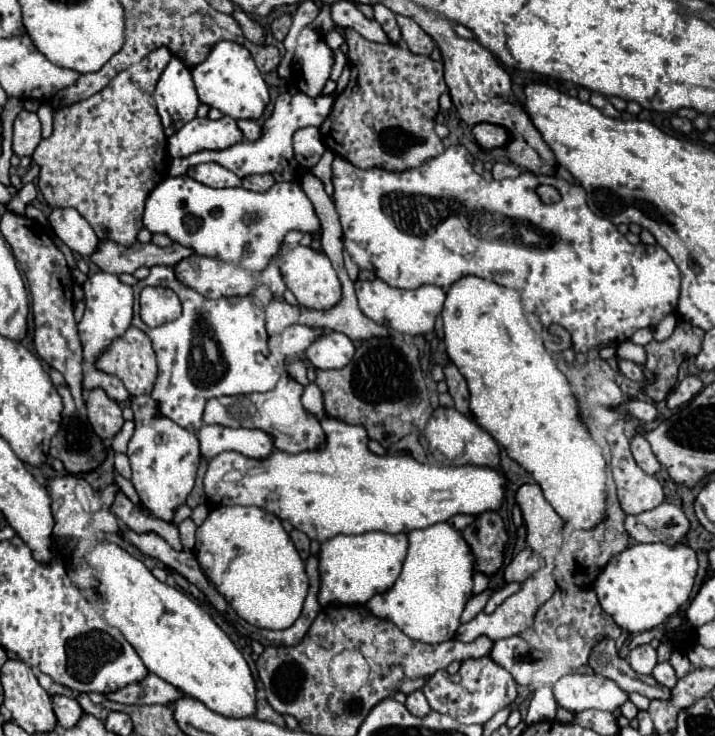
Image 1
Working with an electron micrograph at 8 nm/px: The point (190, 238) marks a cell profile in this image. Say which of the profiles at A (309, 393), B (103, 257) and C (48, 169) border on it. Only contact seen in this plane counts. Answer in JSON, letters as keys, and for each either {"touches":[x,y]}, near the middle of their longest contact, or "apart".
{"A":"apart","B":{"touches":[185,246]},"C":{"touches":[146,199]}}

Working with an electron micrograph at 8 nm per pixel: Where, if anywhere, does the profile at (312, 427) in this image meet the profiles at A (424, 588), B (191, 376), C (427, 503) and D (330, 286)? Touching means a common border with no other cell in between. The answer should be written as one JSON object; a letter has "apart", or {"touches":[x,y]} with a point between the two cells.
{"A":"apart","B":{"touches":[237,394]},"C":{"touches":[307,450]},"D":"apart"}

